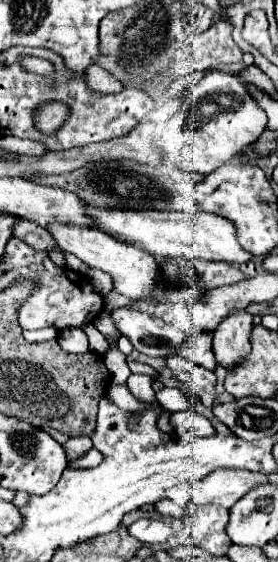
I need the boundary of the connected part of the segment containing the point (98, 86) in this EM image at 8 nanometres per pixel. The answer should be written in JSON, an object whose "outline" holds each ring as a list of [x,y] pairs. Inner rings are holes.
{"outline":[[[91,65],[87,69],[87,87],[93,93],[101,93],[101,95],[123,91],[123,85],[113,75],[109,75],[103,67],[99,67],[99,65]]]}

